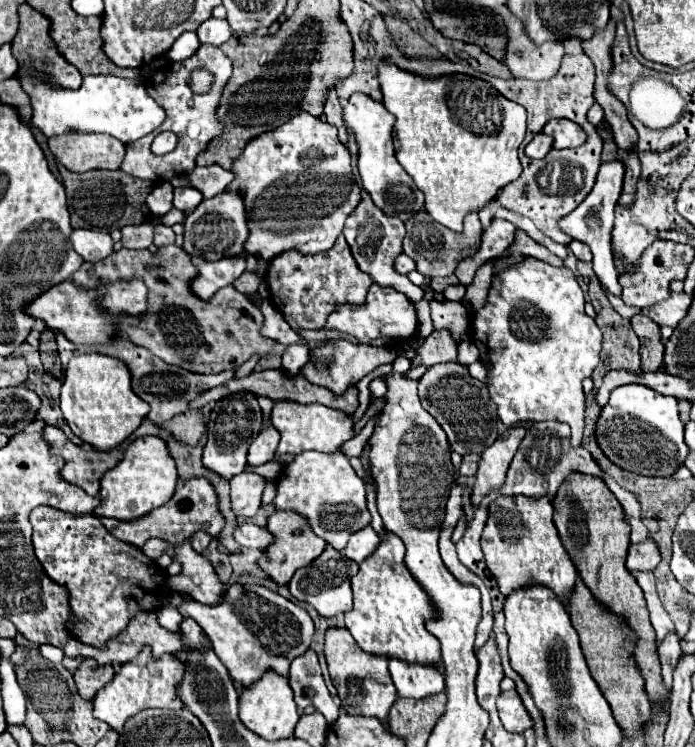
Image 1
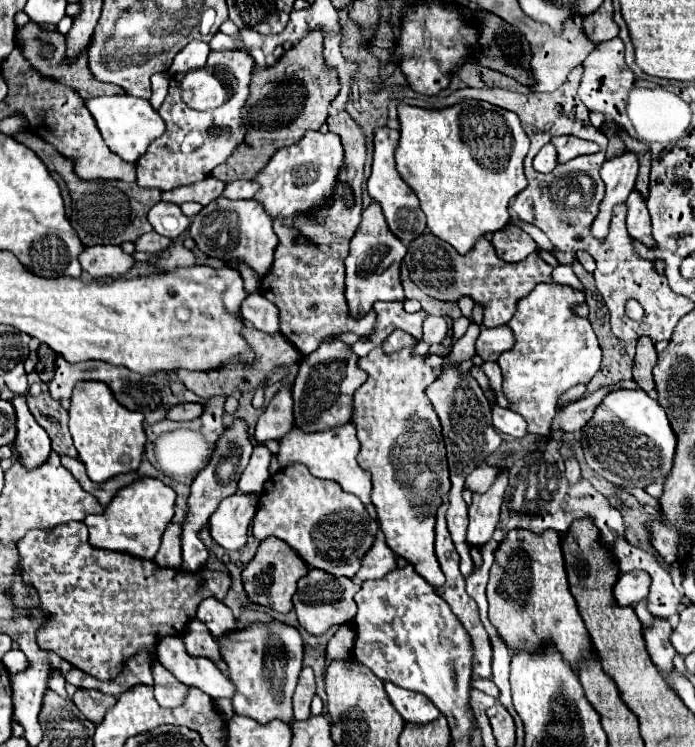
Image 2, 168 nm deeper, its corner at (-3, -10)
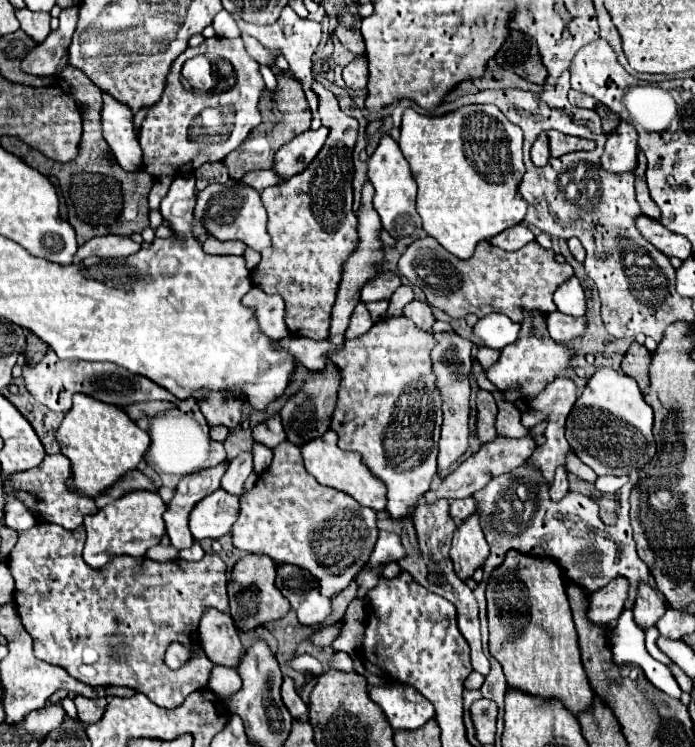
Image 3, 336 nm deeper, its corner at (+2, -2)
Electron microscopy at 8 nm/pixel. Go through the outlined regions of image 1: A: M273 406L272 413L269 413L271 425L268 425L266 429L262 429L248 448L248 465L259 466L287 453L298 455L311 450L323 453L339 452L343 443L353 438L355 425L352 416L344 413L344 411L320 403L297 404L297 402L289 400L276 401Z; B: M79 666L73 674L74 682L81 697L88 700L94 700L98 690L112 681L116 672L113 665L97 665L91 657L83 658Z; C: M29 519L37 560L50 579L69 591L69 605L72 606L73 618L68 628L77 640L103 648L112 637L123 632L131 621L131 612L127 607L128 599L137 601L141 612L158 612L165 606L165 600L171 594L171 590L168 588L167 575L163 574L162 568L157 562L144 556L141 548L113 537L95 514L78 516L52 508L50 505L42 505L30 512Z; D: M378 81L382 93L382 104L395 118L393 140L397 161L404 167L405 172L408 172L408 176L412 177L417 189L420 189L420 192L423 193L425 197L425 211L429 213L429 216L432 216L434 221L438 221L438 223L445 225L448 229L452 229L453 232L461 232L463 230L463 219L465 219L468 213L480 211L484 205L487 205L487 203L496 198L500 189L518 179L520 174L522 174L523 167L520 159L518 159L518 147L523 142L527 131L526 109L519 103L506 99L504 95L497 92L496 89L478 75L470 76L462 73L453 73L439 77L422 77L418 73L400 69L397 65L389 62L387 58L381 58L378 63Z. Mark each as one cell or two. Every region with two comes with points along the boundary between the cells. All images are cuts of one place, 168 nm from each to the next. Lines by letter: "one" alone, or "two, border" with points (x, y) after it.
A: two, border (271, 423), (280, 436), (275, 449), (276, 456)
B: one
C: one
D: one

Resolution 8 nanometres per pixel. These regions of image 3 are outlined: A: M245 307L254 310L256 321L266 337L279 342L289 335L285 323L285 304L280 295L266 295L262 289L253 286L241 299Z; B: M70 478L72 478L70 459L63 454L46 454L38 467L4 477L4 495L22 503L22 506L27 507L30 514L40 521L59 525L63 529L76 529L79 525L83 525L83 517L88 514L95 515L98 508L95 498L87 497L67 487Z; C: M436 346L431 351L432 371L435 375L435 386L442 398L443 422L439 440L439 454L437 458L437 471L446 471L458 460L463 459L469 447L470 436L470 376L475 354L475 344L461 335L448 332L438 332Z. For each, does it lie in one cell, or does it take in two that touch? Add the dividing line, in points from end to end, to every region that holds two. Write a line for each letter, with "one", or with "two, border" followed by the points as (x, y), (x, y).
A: one
B: one
C: one

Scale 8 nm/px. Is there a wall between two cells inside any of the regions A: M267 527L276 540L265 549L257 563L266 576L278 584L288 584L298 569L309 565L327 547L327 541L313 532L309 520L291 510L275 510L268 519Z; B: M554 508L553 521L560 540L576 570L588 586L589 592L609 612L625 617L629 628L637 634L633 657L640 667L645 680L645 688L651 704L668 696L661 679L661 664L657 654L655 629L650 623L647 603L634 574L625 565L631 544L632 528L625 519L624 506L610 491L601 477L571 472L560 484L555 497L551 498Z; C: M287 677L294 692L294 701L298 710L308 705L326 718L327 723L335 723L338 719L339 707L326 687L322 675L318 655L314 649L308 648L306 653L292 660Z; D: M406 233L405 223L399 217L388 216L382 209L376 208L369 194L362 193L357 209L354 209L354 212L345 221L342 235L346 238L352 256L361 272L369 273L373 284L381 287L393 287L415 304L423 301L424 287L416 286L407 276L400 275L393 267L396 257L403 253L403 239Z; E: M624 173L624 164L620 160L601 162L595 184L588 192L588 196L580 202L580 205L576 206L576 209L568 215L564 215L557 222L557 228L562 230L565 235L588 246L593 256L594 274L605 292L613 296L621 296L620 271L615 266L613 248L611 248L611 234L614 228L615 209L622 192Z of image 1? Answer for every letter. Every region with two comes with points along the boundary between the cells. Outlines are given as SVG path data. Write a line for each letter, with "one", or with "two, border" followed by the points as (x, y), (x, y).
A: one
B: one
C: one
D: one
E: one

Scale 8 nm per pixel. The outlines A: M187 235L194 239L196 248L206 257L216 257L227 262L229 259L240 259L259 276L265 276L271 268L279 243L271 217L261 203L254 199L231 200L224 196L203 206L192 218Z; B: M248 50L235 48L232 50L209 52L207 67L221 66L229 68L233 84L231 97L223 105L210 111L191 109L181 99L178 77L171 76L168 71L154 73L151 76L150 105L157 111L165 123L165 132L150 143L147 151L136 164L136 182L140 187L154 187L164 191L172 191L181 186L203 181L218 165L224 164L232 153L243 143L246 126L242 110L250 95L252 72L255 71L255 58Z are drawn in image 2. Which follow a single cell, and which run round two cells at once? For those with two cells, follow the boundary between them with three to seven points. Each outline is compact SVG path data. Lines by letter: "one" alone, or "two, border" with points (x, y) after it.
A: one
B: two, border (174, 77), (168, 83), (166, 95), (158, 111)

